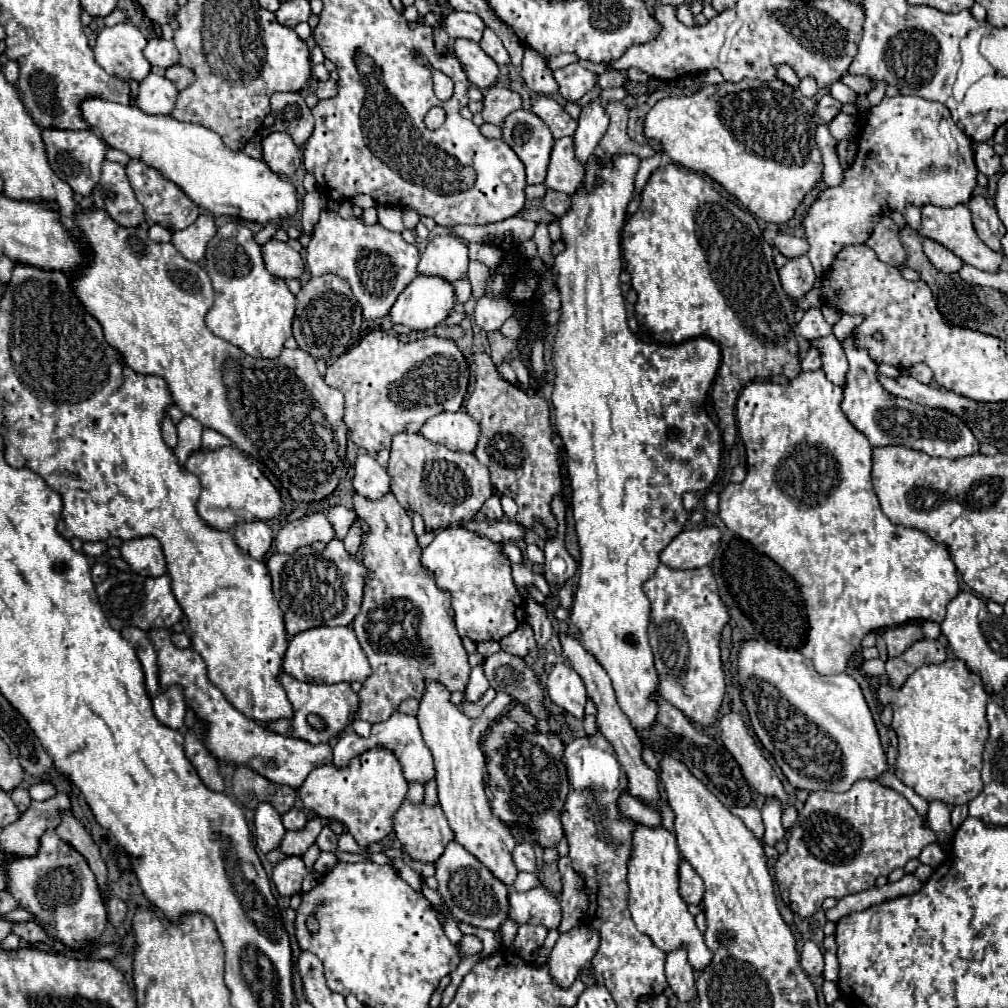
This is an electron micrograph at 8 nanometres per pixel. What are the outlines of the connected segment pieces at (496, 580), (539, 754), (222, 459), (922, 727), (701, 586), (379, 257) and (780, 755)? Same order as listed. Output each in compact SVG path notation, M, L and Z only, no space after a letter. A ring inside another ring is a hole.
M448 527L438 531L436 539L424 549L422 553L422 565L432 571L436 583L440 589L446 589L452 593L452 607L456 611L456 627L460 637L468 637L474 643L482 643L482 641L500 641L502 637L506 637L508 633L512 633L518 625L518 607L524 603L522 595L518 593L514 579L512 579L512 563L510 559L504 555L504 545L490 541L486 537L482 537L480 533L474 533L470 529L462 529L462 527Z
M508 711L492 721L480 737L480 749L486 755L486 795L492 813L516 837L516 841L532 839L542 847L556 847L564 837L560 813L568 795L566 767L562 763L564 745L556 735L526 733L510 721Z
M234 445L220 447L214 451L196 451L188 457L186 469L192 471L200 483L202 493L198 499L198 515L214 529L234 533L234 525L242 521L266 521L282 513L282 499L276 487L264 477L256 463L252 463Z
M950 659L938 665L922 665L916 669L900 689L892 689L884 683L878 691L880 703L892 703L894 719L892 727L898 735L898 761L896 761L896 777L912 787L920 797L928 803L942 801L946 805L966 805L982 791L982 749L988 737L988 721L986 721L986 703L988 693L982 685L980 675L972 673L962 659Z
M660 565L644 583L650 599L650 647L658 671L658 693L678 707L690 723L710 727L724 699L724 671L720 661L720 631L728 623L728 611L718 595L710 567L676 571Z
M322 209L314 225L312 239L306 247L306 263L314 277L336 273L346 279L354 297L362 305L364 319L382 319L388 315L396 297L418 275L416 265L420 253L414 245L406 243L400 233L384 229L380 223L368 227L360 219L342 219L338 213Z
M742 639L738 651L738 685L742 703L750 715L750 725L764 745L764 749L774 757L792 787L804 791L832 791L844 793L856 781L870 779L876 781L888 771L886 753L880 743L878 729L874 725L872 713L860 691L860 685L846 673L838 675L818 675L812 661L806 659L796 649L780 649L768 639Z

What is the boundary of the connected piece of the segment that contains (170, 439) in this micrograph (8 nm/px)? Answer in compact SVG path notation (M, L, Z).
M164 413L164 421L162 421L162 437L164 437L166 445L170 445L172 449L176 447L176 443L178 443L176 425L172 423L172 419L170 419L170 415L168 415L168 413Z

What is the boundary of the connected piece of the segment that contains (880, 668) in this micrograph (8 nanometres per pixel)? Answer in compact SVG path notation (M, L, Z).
M882 659L864 661L862 669L864 669L864 673L866 673L868 677L882 677L882 675L884 675L884 661L882 661Z

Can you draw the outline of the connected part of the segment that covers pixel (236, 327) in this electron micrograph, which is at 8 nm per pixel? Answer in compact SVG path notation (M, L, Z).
M230 221L218 229L216 237L208 243L206 271L208 271L214 291L216 291L214 307L206 315L208 329L216 337L222 337L224 341L236 345L250 357L276 359L280 355L280 351L284 349L284 341L288 337L292 337L292 319L294 319L294 309L296 309L296 297L290 293L284 279L268 273L268 269L264 267L264 261L262 261L262 249L254 241L252 231L244 223Z

